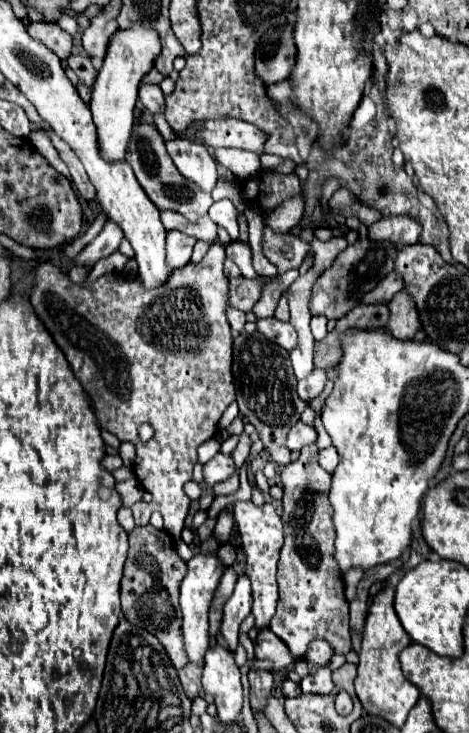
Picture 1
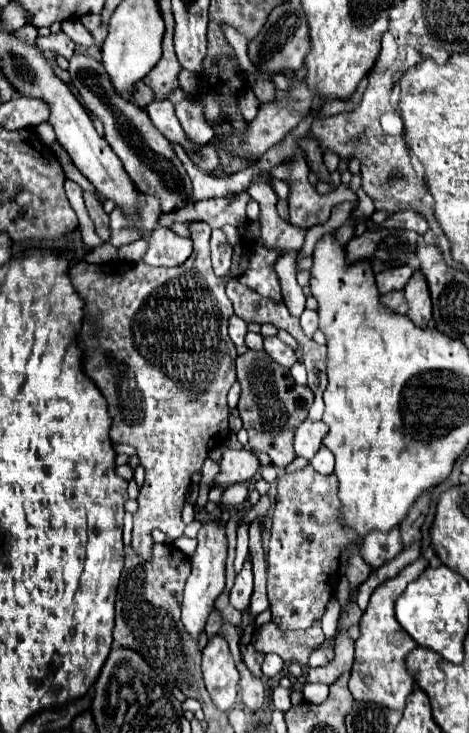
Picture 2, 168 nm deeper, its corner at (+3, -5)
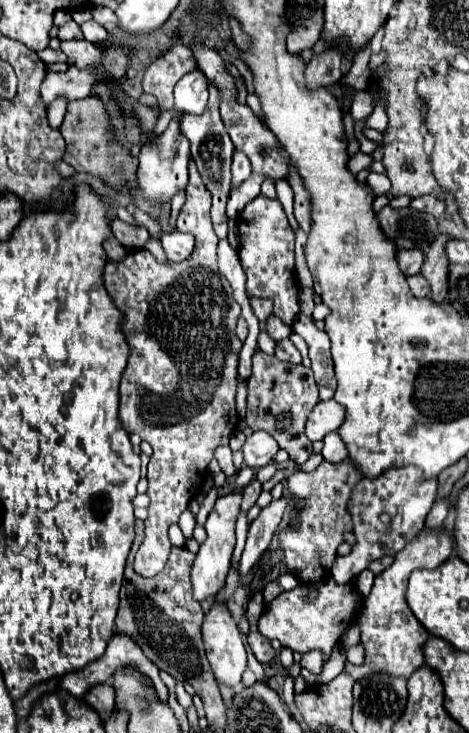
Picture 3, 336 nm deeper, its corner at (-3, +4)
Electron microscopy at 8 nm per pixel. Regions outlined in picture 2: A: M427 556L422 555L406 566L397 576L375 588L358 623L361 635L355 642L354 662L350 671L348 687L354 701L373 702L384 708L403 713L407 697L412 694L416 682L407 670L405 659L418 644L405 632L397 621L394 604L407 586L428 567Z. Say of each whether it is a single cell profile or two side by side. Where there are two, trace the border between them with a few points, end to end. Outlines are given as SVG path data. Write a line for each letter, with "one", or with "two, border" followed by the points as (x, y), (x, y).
A: one

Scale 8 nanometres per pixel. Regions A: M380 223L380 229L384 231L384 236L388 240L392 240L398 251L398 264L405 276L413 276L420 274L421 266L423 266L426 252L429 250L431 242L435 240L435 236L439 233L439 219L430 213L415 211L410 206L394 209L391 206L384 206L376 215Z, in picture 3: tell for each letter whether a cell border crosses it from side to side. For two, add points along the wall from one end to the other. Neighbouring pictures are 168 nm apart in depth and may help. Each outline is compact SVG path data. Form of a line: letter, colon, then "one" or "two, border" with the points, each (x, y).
A: two, border (398, 252), (403, 248), (418, 248), (424, 253)

